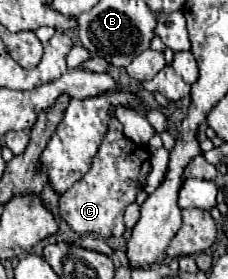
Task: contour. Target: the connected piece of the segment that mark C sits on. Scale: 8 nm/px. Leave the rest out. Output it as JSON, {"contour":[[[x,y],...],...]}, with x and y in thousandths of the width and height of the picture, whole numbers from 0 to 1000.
{"contour":[[[500,419],[482,427],[474,477],[447,498],[447,520],[404,577],[395,613],[316,663],[254,713],[263,778],[333,835],[421,835],[447,849],[535,849],[553,828],[544,749],[596,720],[605,685],[640,663],[658,620],[658,534],[640,520],[596,520],[535,477],[535,441]]]}

